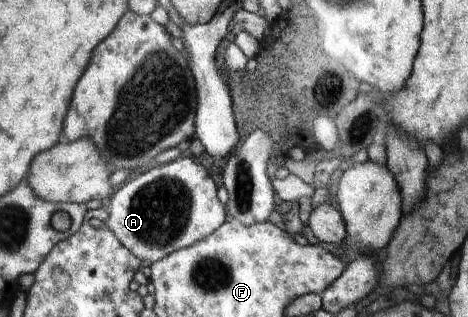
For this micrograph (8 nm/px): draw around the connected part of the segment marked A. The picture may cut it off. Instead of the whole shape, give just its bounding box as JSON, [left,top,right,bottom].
[106,157,225,263]

